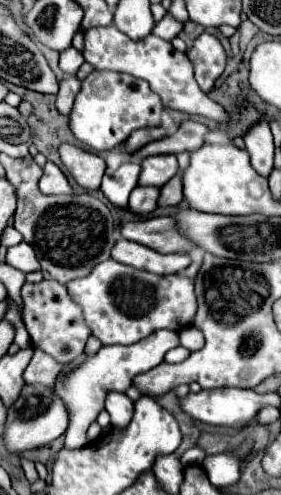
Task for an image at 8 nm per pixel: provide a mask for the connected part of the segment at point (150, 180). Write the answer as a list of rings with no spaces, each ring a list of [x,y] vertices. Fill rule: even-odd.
[[[166,154],[166,156],[148,156],[140,162],[140,178],[138,186],[164,186],[172,176],[178,174],[178,162],[176,156]]]

